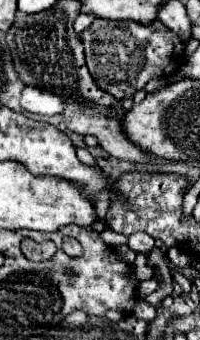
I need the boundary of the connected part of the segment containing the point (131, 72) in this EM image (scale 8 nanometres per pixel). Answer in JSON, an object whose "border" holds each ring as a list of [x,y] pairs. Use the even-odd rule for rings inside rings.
{"border":[[[96,19],[80,33],[86,53],[86,65],[96,85],[116,99],[132,99],[136,91],[144,89],[150,79],[160,79],[180,69],[184,57],[184,43],[174,31],[168,31],[158,19],[142,25],[136,21],[104,21]]]}

